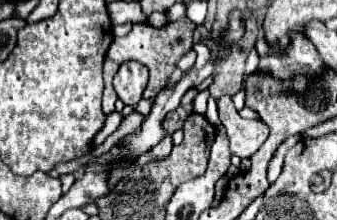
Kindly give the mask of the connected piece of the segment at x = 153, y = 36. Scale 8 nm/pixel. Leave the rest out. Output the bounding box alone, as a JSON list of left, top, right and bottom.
[107,19,195,99]

